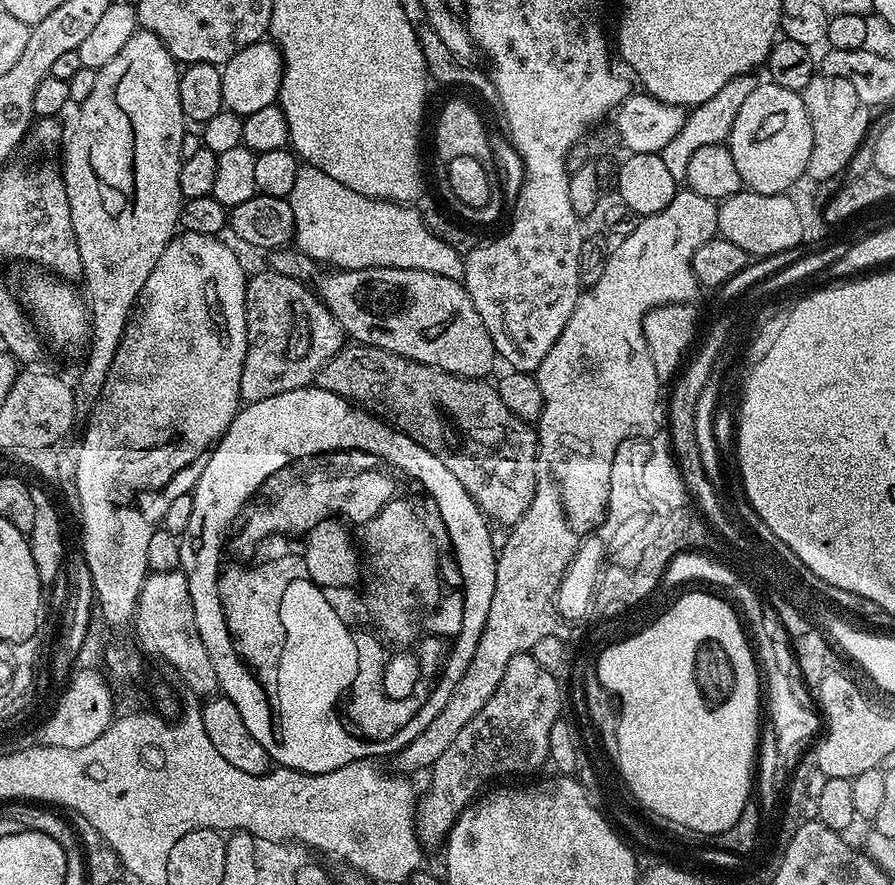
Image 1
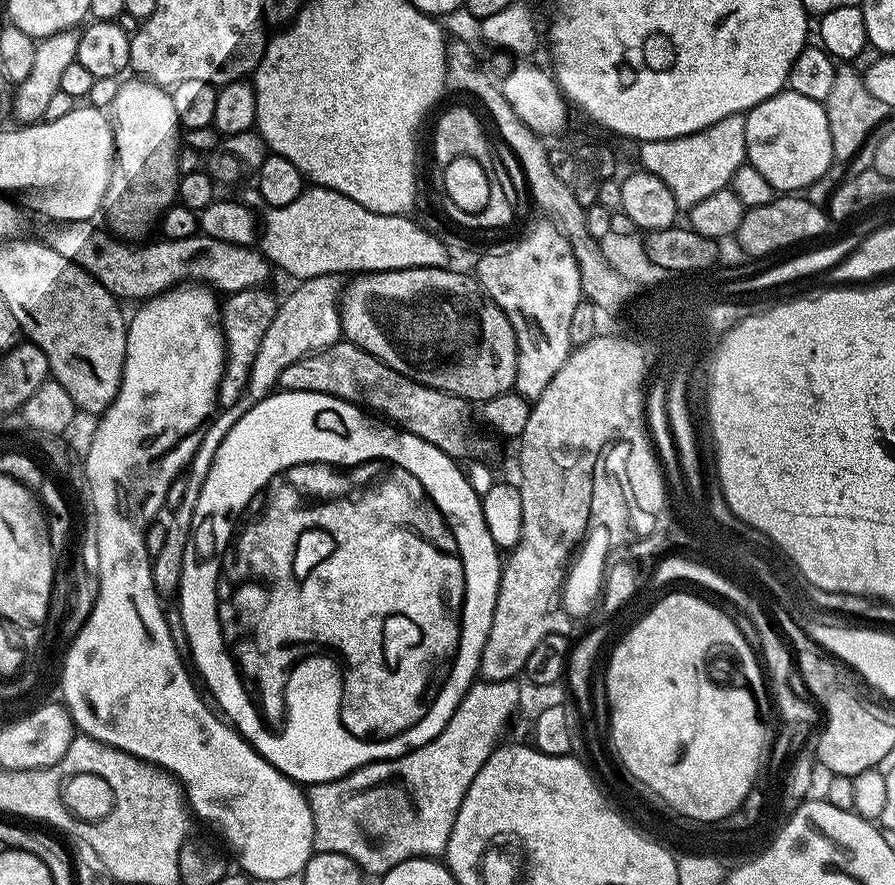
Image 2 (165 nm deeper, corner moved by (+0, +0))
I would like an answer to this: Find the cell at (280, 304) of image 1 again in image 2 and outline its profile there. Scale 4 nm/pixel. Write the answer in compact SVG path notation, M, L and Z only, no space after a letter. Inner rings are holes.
M263 287L244 288L240 292L231 293L222 306L222 327L226 343L226 367L224 377L220 380L218 400L224 408L234 406L244 395L248 387L248 375L252 370L252 363L258 354L262 336L274 318L278 307L277 297L263 292Z

